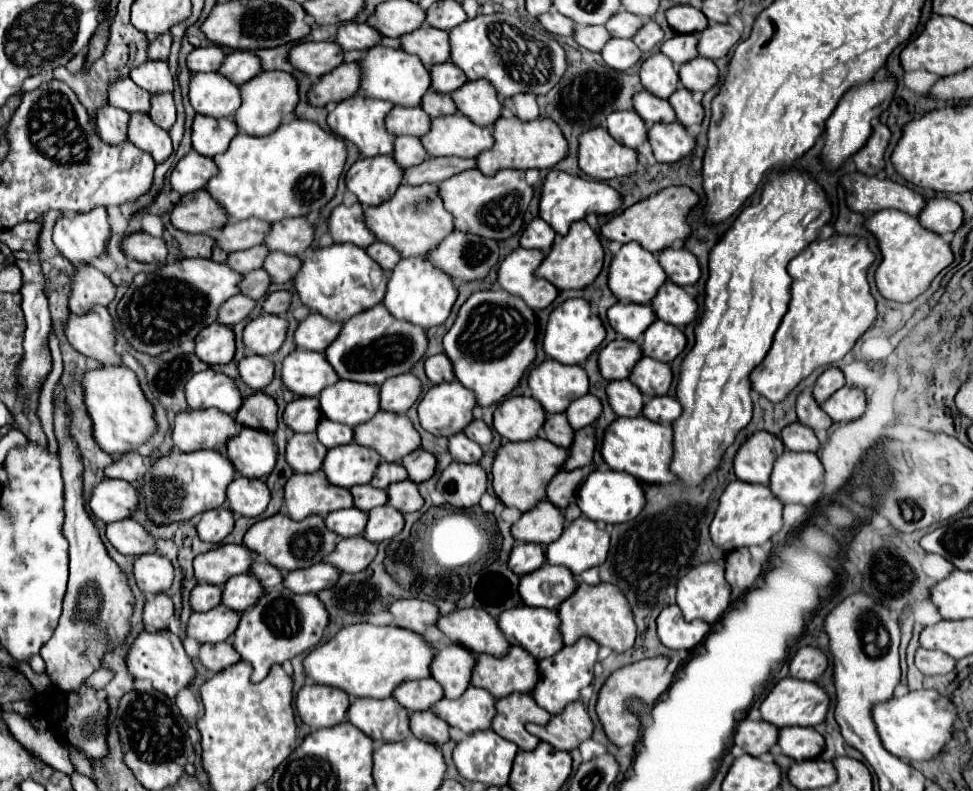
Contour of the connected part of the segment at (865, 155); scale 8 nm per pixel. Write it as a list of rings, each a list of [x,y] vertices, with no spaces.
[[[874,124],[868,142],[852,156],[856,168],[866,176],[876,176],[884,168],[884,150],[890,140],[890,130],[884,124]]]

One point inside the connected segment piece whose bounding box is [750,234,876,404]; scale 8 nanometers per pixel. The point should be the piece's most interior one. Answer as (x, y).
(831, 307)

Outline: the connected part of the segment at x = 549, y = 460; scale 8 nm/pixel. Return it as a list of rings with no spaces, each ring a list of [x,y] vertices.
[[[532,438],[526,442],[506,442],[502,444],[492,462],[492,488],[496,496],[504,502],[504,506],[516,506],[520,512],[528,512],[536,506],[538,500],[544,498],[544,488],[548,478],[552,478],[560,464],[568,458],[568,448],[560,448],[544,438]]]

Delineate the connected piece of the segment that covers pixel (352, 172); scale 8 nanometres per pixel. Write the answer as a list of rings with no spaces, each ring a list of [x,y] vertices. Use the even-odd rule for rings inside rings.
[[[390,156],[358,158],[346,174],[346,186],[362,206],[380,206],[394,196],[402,172]]]

